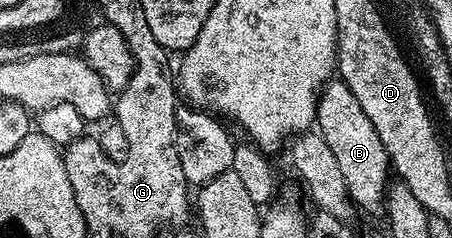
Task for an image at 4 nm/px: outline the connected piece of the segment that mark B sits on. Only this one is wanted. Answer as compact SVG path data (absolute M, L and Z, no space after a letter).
M330 79L317 94L315 129L335 154L339 172L343 174L343 183L347 183L349 200L362 214L380 214L384 210L387 190L391 184L389 156L383 147L383 139L379 139L379 131L375 131L363 107L359 107L359 99L351 95L345 81Z

